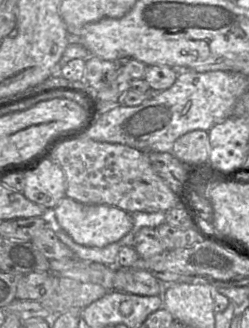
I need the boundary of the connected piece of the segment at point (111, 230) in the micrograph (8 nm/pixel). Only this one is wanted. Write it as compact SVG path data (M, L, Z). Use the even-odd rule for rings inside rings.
M66 196L52 209L52 212L61 230L76 243L89 247L104 247L117 242L133 228L132 214L119 207L85 204Z

